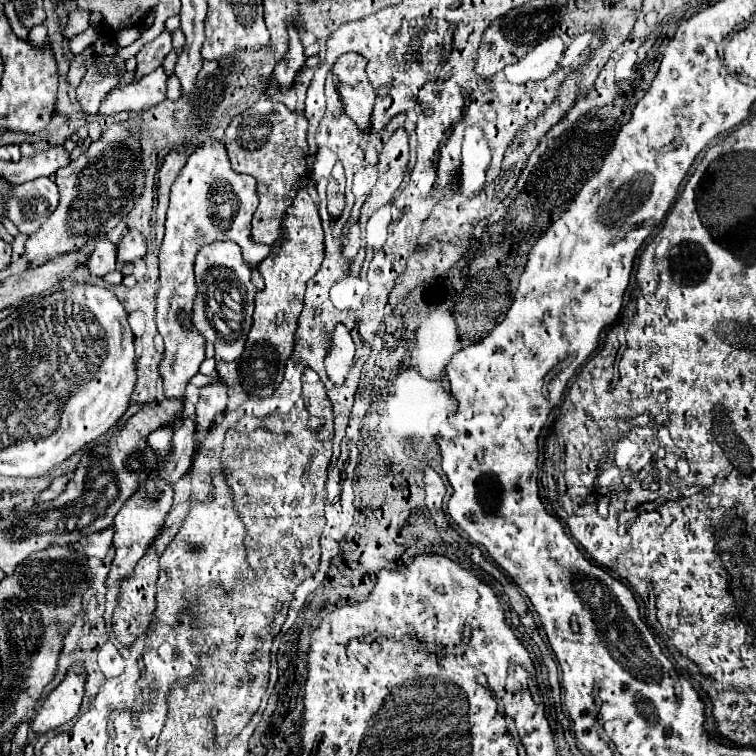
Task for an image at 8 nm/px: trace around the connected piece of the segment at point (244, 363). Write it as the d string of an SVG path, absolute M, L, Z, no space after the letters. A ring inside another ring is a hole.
M298 190L290 210L286 212L286 222L282 224L282 242L276 242L272 246L270 258L266 258L258 266L266 288L256 294L254 324L246 340L246 350L238 360L238 374L244 392L278 386L278 382L282 382L286 360L292 356L294 350L294 332L298 316L302 312L306 284L318 272L322 260L324 232L320 226L318 208L306 190Z

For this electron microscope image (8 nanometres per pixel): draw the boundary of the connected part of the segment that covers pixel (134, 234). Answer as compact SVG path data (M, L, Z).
M128 230L118 244L118 260L134 262L146 256L146 238L138 230Z

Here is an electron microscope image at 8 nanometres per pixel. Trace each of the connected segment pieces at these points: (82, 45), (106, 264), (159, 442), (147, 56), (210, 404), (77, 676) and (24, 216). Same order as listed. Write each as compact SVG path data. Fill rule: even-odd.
M90 27L88 30L78 34L76 38L70 40L70 52L72 52L72 54L80 54L80 52L84 52L88 46L92 46L99 38L100 32Z
M108 240L96 242L96 248L88 260L90 274L104 278L108 272L112 272L116 266L116 246Z
M162 428L162 430L154 430L148 438L148 446L154 448L160 456L166 456L170 452L170 438L172 438L174 428Z
M164 30L156 40L148 42L136 56L138 60L138 70L134 74L134 80L140 80L144 74L156 70L158 66L162 66L164 58L168 56L168 52L172 50L172 34L168 30Z
M216 380L214 384L200 388L200 400L196 404L196 434L198 436L214 424L216 414L222 414L226 410L226 400L228 400L228 394L222 380Z
M82 662L72 664L66 678L44 698L34 722L34 734L48 734L50 730L70 722L82 706L84 700L84 684L86 684L86 666Z
M36 178L34 182L24 182L22 186L14 186L12 198L6 202L6 216L18 226L18 230L26 236L34 234L46 218L56 210L58 206L58 186L50 178Z

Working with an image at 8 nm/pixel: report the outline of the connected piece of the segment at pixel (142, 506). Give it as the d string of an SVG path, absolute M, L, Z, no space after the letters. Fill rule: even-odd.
M158 482L158 488L162 490L158 500L150 500L146 498L146 494L142 494L142 488L138 494L134 494L134 498L130 498L130 502L126 502L126 506L122 506L122 510L116 514L114 518L114 548L116 548L116 556L112 560L112 568L106 580L106 586L114 586L116 582L124 580L126 576L130 576L130 572L134 570L134 566L138 564L138 560L146 554L150 542L156 538L158 528L164 524L164 518L172 506L172 488L166 486L164 482Z

